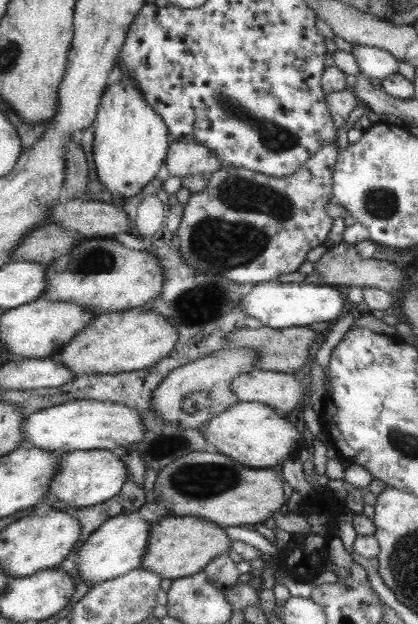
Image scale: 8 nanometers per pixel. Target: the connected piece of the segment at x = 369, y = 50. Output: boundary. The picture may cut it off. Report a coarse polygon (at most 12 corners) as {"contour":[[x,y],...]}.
{"contour":[[352,45],[351,56],[368,78],[397,73],[397,60],[386,51]]}

